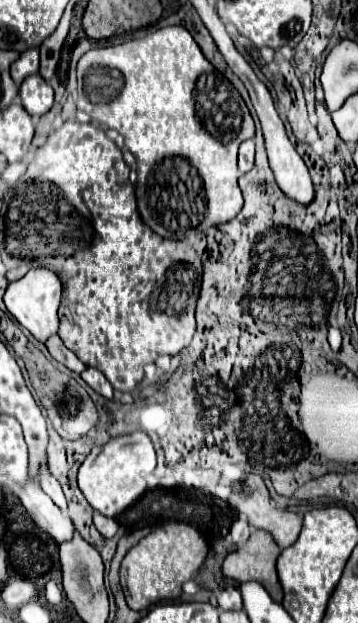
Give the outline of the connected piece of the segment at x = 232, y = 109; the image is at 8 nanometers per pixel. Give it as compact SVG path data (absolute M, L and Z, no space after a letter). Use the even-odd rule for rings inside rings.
M170 25L170 27L162 27L154 33L148 33L146 37L140 39L132 39L132 41L124 41L118 45L110 45L110 47L98 47L88 51L86 55L82 55L82 59L78 61L78 91L82 91L82 99L78 99L78 109L88 113L96 123L104 123L110 129L116 129L122 137L124 137L124 145L130 149L130 153L134 153L136 161L138 161L138 183L136 183L136 199L138 199L138 213L142 217L142 221L160 237L164 239L172 239L172 241L180 241L186 239L186 235L190 231L206 231L210 227L216 227L220 223L226 223L230 219L234 219L240 209L242 209L242 193L238 187L238 147L244 139L254 137L254 121L248 113L248 107L244 105L240 93L234 89L234 85L224 77L224 73L220 73L218 69L214 69L208 59L202 55L198 43L192 39L192 35L180 27L180 25ZM90 67L118 67L118 71L122 71L122 91L118 91L118 95L114 95L114 99L110 99L110 103L90 103L90 99L86 99L86 71L90 71Z

